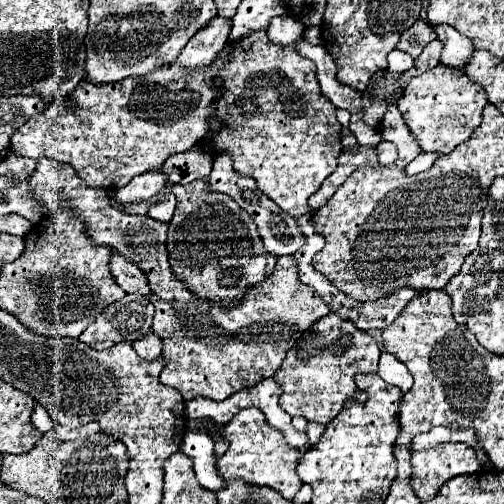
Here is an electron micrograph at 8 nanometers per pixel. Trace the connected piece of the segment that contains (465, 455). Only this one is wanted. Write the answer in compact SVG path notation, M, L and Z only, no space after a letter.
M463 442L439 444L429 450L411 452L413 490L421 500L431 500L449 478L473 474L481 468L475 450Z

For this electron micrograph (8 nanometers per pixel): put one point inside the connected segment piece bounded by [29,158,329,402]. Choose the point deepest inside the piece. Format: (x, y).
(210, 351)

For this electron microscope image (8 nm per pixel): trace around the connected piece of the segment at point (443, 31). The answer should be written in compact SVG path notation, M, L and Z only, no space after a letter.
M445 24L435 26L435 32L437 32L437 38L441 42L445 42L443 44L443 52L441 52L441 62L445 66L453 68L459 76L463 76L465 74L465 66L467 66L467 62L471 60L471 56L475 52L473 44L469 42L469 38L461 36L455 28L445 26Z

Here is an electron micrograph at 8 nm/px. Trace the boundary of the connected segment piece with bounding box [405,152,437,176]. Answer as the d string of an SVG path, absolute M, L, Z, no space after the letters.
M421 152L407 168L405 168L405 174L407 176L413 176L413 174L419 174L419 172L423 172L423 170L427 170L427 168L431 168L433 166L433 162L437 160L437 156L435 154L427 154L427 152Z

